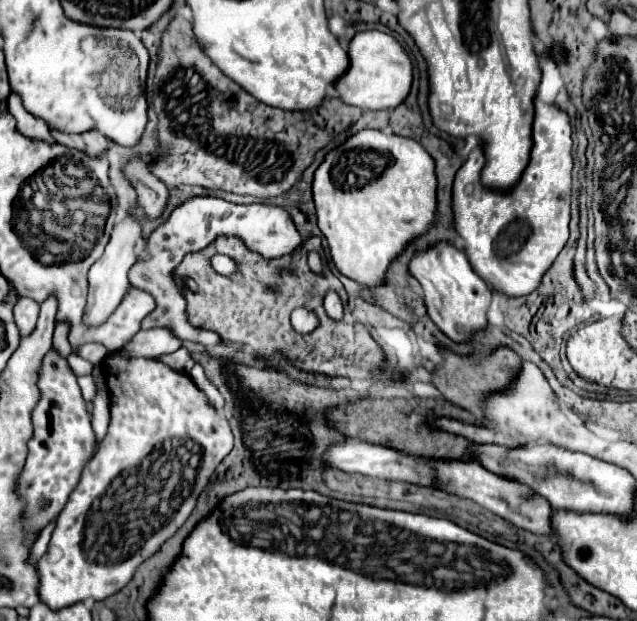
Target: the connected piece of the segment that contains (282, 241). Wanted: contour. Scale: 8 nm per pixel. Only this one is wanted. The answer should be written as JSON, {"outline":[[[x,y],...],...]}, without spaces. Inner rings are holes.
{"outline":[[[210,196],[192,198],[192,200],[184,202],[182,206],[178,206],[172,212],[170,220],[164,226],[158,226],[152,232],[152,236],[148,238],[146,246],[150,252],[150,260],[138,262],[130,270],[130,284],[138,286],[142,290],[148,290],[158,304],[156,310],[146,320],[142,320],[144,330],[156,328],[156,326],[168,326],[182,340],[192,340],[192,342],[198,342],[204,346],[214,346],[218,342],[218,336],[214,332],[194,328],[188,322],[186,298],[184,298],[186,286],[176,280],[174,270],[186,254],[204,250],[210,242],[214,242],[220,236],[234,236],[234,238],[242,240],[248,250],[254,250],[256,254],[260,254],[264,258],[280,258],[284,254],[290,254],[302,242],[288,212],[280,206],[266,206],[266,204],[240,206],[240,204],[232,204],[232,202],[226,202],[220,198],[210,198]]]}

